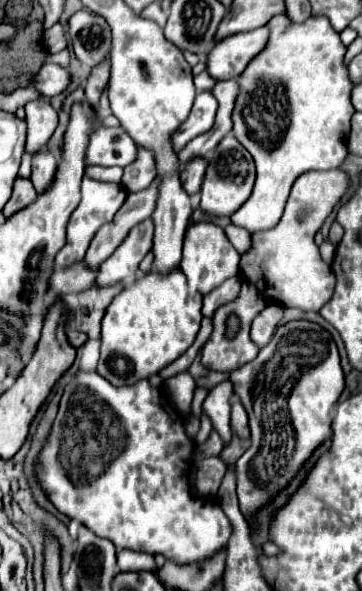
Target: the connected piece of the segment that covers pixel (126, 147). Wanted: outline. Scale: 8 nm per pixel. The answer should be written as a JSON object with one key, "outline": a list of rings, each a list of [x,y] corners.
{"outline":[[[98,127],[90,137],[86,151],[86,165],[104,165],[104,167],[126,167],[136,161],[138,149],[136,143],[126,135],[122,127]]]}

